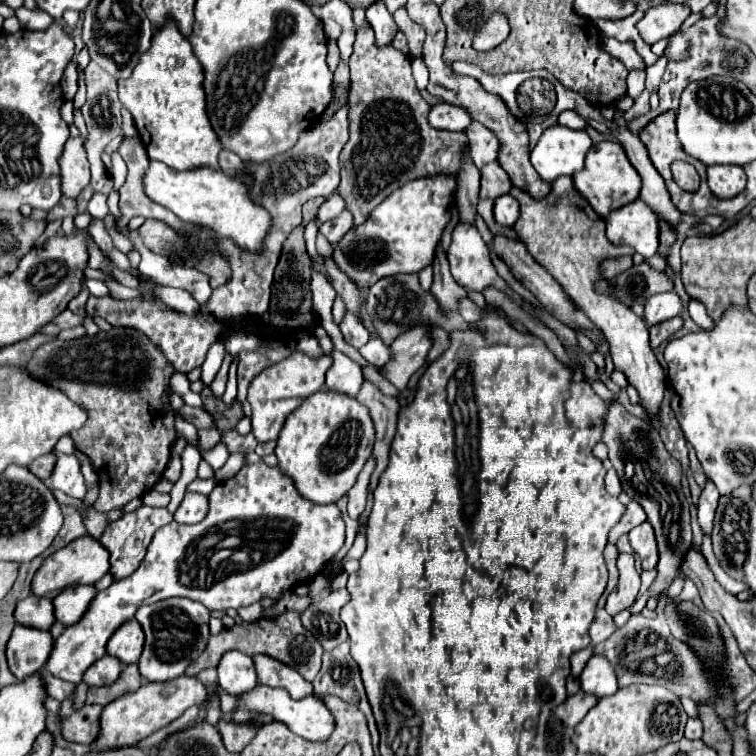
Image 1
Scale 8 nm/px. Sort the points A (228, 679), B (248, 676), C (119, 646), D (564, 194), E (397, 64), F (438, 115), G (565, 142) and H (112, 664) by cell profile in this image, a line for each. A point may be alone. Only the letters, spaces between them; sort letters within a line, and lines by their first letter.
A B
C
D
E
F
G
H

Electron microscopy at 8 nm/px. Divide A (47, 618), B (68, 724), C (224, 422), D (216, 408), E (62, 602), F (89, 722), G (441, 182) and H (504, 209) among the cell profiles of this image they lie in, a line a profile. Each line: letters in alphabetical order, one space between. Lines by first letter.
A
B F
C D
E
G
H

